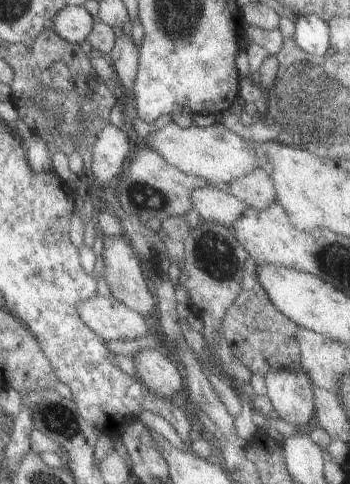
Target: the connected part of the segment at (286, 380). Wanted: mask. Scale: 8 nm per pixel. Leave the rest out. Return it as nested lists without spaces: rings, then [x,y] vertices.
[[[269,371],[265,375],[265,391],[267,399],[273,405],[275,419],[283,421],[287,425],[307,425],[307,421],[313,417],[313,383],[303,371]]]

